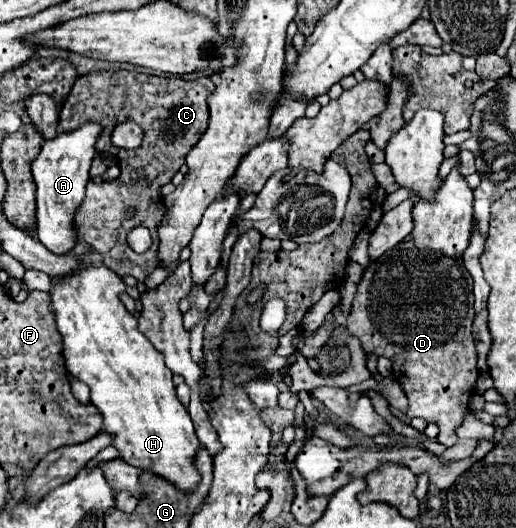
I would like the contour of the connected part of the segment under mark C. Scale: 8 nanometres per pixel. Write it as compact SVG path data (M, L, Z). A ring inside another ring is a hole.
M126 70L90 72L76 80L72 94L60 108L60 132L72 132L72 128L80 128L82 122L98 122L102 132L98 136L96 150L100 154L114 156L118 162L118 180L88 184L84 204L76 216L78 236L100 252L104 256L104 264L118 276L130 274L138 282L144 282L146 274L158 266L158 224L166 214L160 186L172 180L172 176L184 164L186 154L206 132L206 98L212 94L212 90L214 82L206 76L187 81L146 74L126 76ZM148 82L154 82L154 86ZM122 120L132 120L144 130L144 140L136 150L122 150L110 142L114 126ZM136 226L146 226L152 234L152 246L144 254L136 254L126 242L126 234Z

